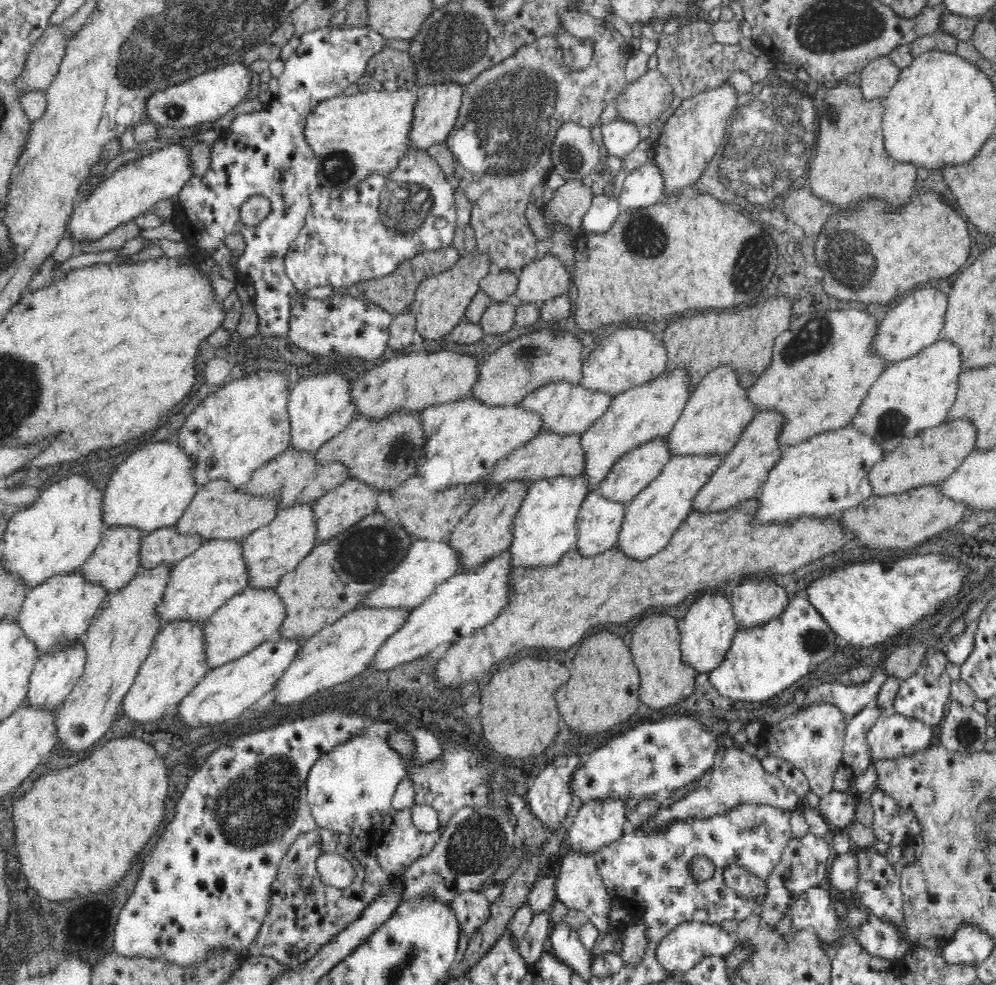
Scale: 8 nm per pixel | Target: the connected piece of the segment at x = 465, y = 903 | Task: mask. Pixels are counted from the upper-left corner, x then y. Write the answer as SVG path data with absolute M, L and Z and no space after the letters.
M460 891L450 902L459 919L462 934L472 936L490 915L490 902L483 891Z

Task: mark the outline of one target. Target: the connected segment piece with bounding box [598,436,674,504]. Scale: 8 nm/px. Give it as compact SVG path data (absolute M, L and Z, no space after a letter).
M668 436L635 445L634 448L623 453L612 464L608 475L599 482L598 491L611 500L621 501L623 504L630 504L640 492L645 490L652 480L656 480L660 476L662 470L673 456L674 453L671 450Z

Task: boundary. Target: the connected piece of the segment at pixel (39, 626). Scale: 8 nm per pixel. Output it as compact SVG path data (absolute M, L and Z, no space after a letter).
M81 566L68 573L56 573L42 584L30 587L19 610L18 621L26 635L36 643L38 652L59 649L63 645L84 640L90 624L107 595L106 587L87 580Z

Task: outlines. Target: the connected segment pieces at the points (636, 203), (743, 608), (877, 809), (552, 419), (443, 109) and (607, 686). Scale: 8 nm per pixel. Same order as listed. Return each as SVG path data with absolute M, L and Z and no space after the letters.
M656 161L642 164L626 175L620 192L622 209L642 208L660 201L666 194L662 167Z
M750 576L738 584L729 596L734 607L737 628L749 627L778 616L789 604L789 590L776 584L772 578Z
M875 787L868 798L874 807L872 829L877 841L890 846L907 845L921 832L920 821L914 811L900 805L890 793Z
M560 379L544 383L526 396L522 400L522 405L544 415L544 431L554 430L570 436L571 433L584 434L588 431L592 424L610 408L614 398L614 393L588 388L582 382Z
M455 83L423 85L415 89L416 101L413 117L407 130L407 146L412 149L426 150L437 142L446 140L455 124L463 91Z
M602 630L584 640L572 658L572 674L566 684L556 692L560 714L564 720L582 734L602 732L616 722L628 720L639 703L639 674L632 660L630 646L620 634Z

